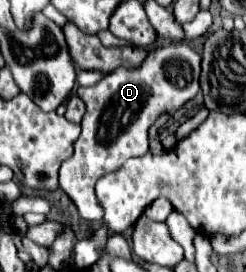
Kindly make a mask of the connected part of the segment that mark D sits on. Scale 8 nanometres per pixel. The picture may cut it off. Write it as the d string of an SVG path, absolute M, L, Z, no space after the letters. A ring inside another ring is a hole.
M167 45L153 49L137 69L115 69L93 87L79 87L87 111L81 121L81 135L75 153L63 161L59 171L61 189L73 199L87 221L101 221L103 209L95 195L95 185L105 173L115 173L127 159L141 157L149 151L149 127L163 111L175 111L191 101L199 91L201 55L189 45Z

